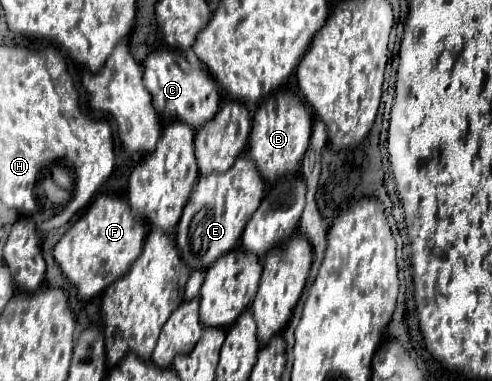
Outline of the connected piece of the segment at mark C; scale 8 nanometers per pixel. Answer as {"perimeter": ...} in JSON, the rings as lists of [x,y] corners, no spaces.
{"perimeter":[[[161,48],[147,56],[143,68],[145,68],[143,84],[151,94],[155,112],[163,122],[185,122],[191,128],[199,130],[201,126],[205,126],[215,118],[221,96],[211,74],[203,70],[203,66],[189,62],[183,54],[177,54],[177,50]]]}

